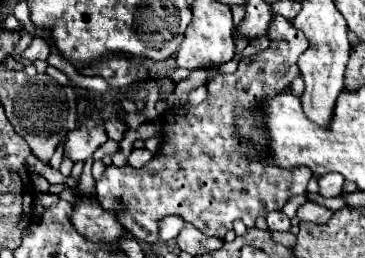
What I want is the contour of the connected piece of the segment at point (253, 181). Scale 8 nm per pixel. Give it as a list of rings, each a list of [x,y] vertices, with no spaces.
[[[274,16],[267,33],[270,34],[271,44],[256,54],[254,62],[238,64],[238,70],[234,74],[214,76],[208,82],[208,98],[202,104],[172,106],[160,116],[162,148],[144,168],[134,170],[132,166],[124,168],[108,166],[102,178],[96,182],[98,200],[102,202],[104,208],[116,208],[112,206],[112,200],[122,202],[126,206],[126,210],[120,212],[120,222],[138,240],[156,242],[158,222],[164,216],[180,216],[184,222],[194,224],[206,236],[224,238],[224,232],[232,228],[232,222],[236,218],[244,220],[246,226],[252,226],[260,214],[282,210],[290,196],[306,194],[308,180],[312,178],[312,172],[308,172],[308,168],[300,166],[300,168],[287,169],[286,172],[284,168],[262,164],[256,152],[258,146],[268,148],[268,136],[264,136],[264,128],[260,128],[260,116],[256,116],[252,108],[256,108],[260,100],[276,96],[276,92],[284,92],[284,88],[292,84],[292,80],[300,74],[298,57],[308,48],[308,40],[304,38],[304,34],[296,32],[296,28],[292,28],[292,24],[282,16]]]

